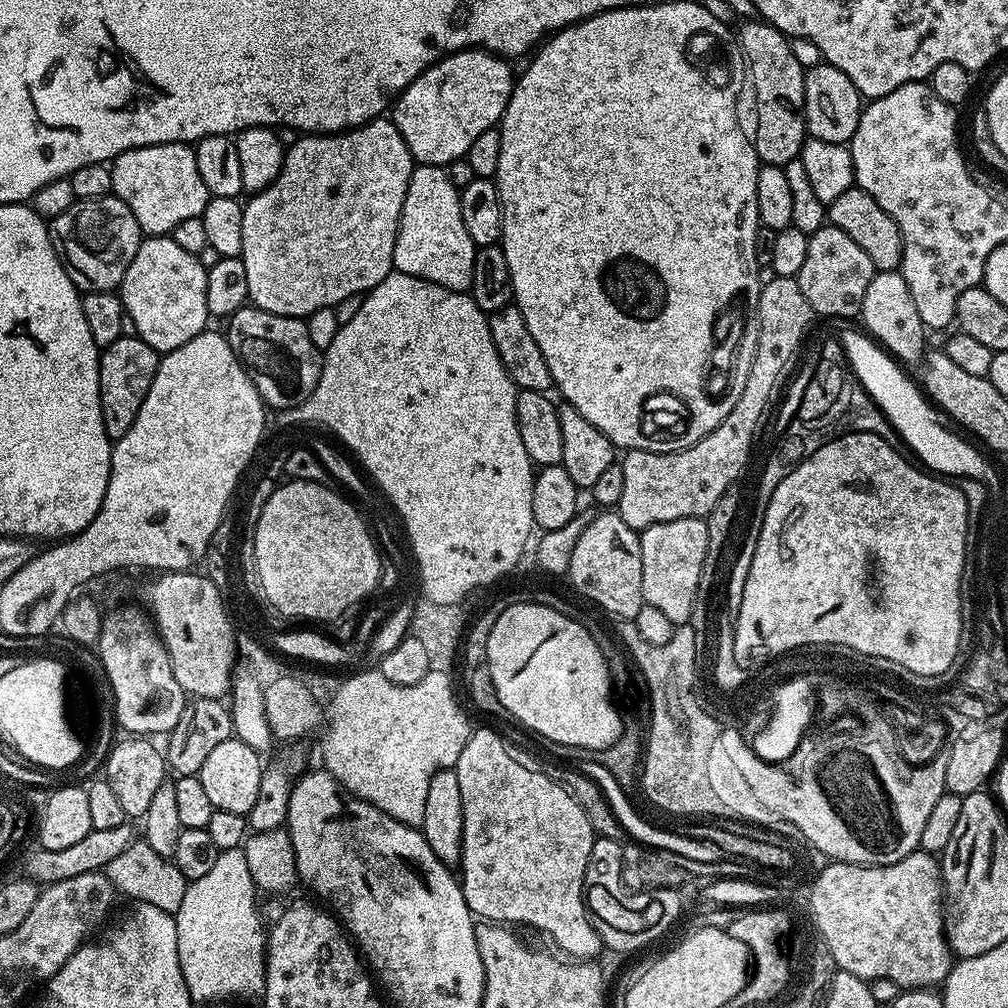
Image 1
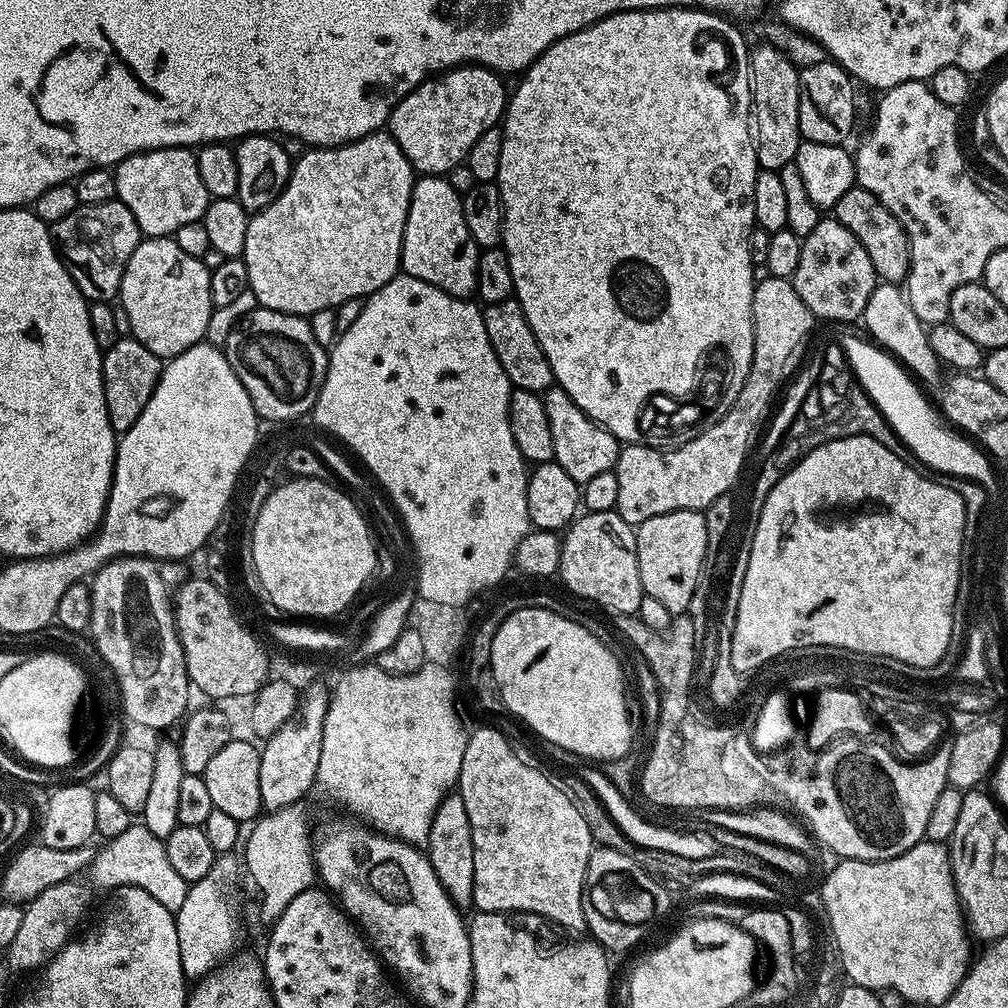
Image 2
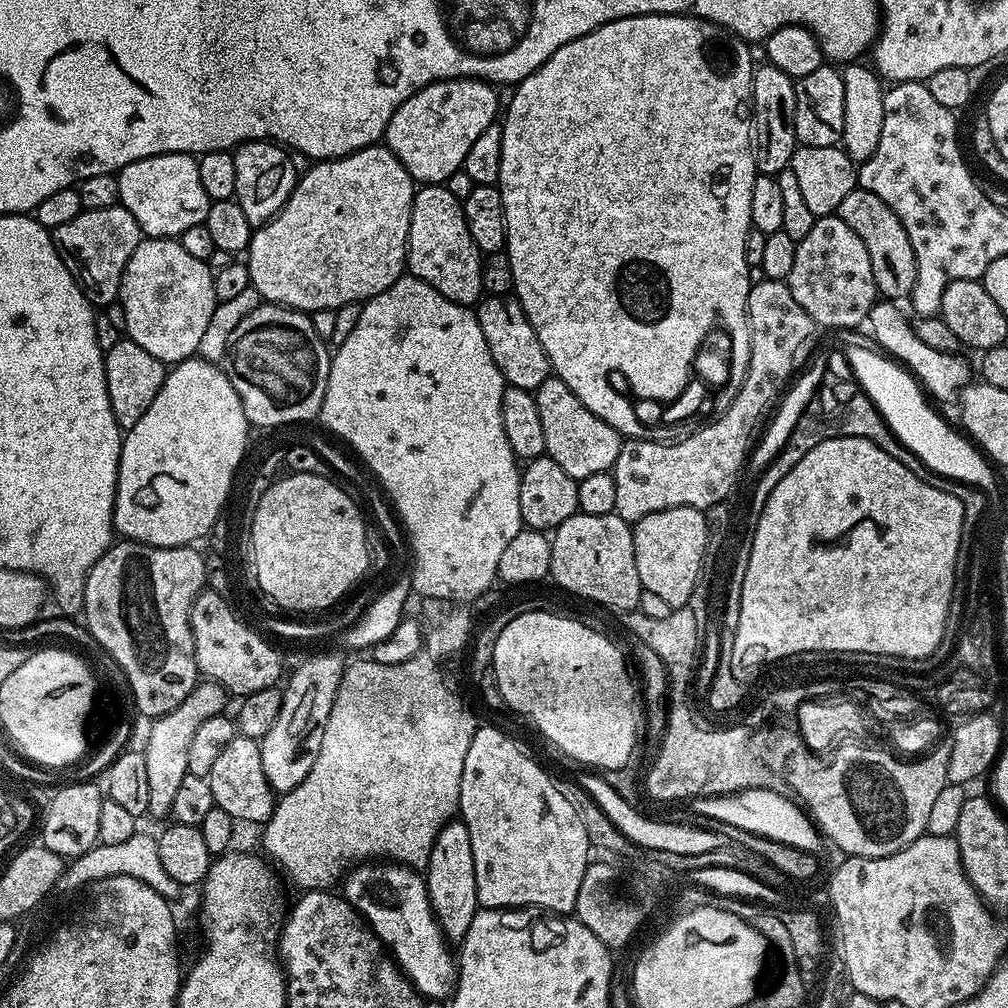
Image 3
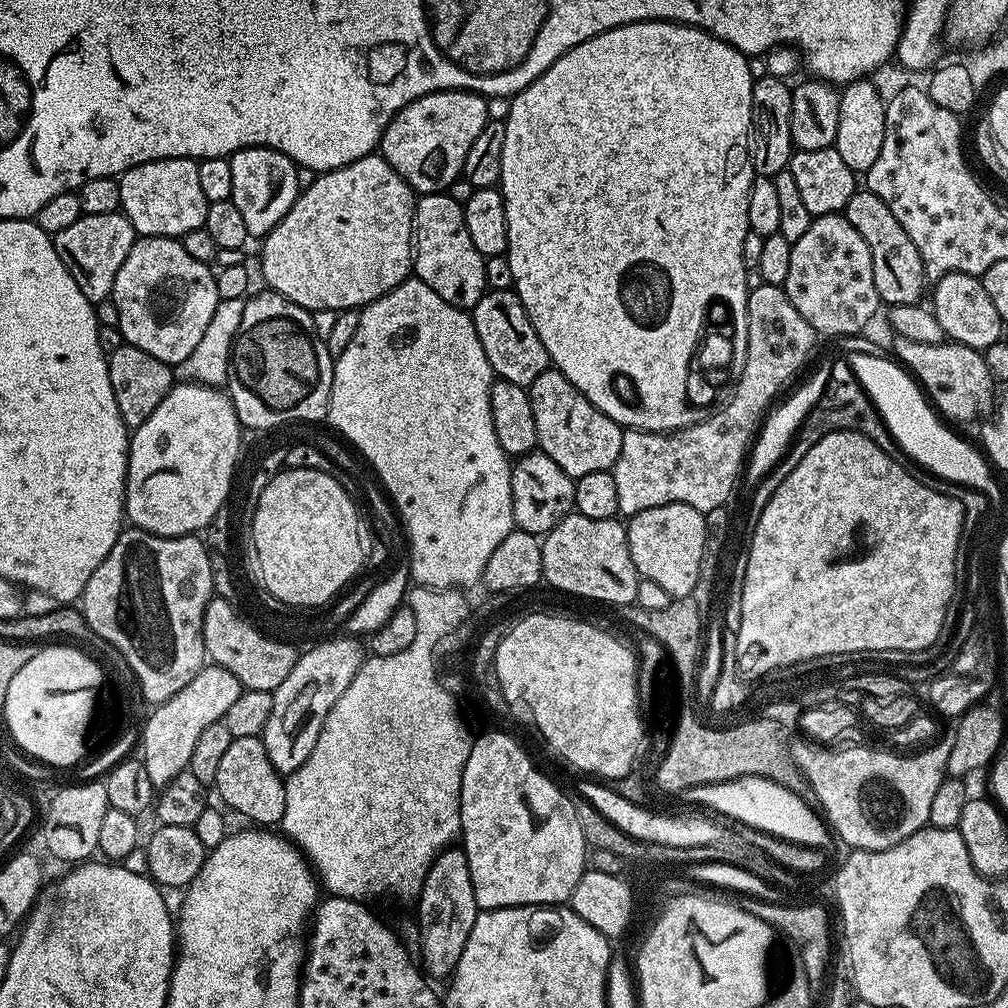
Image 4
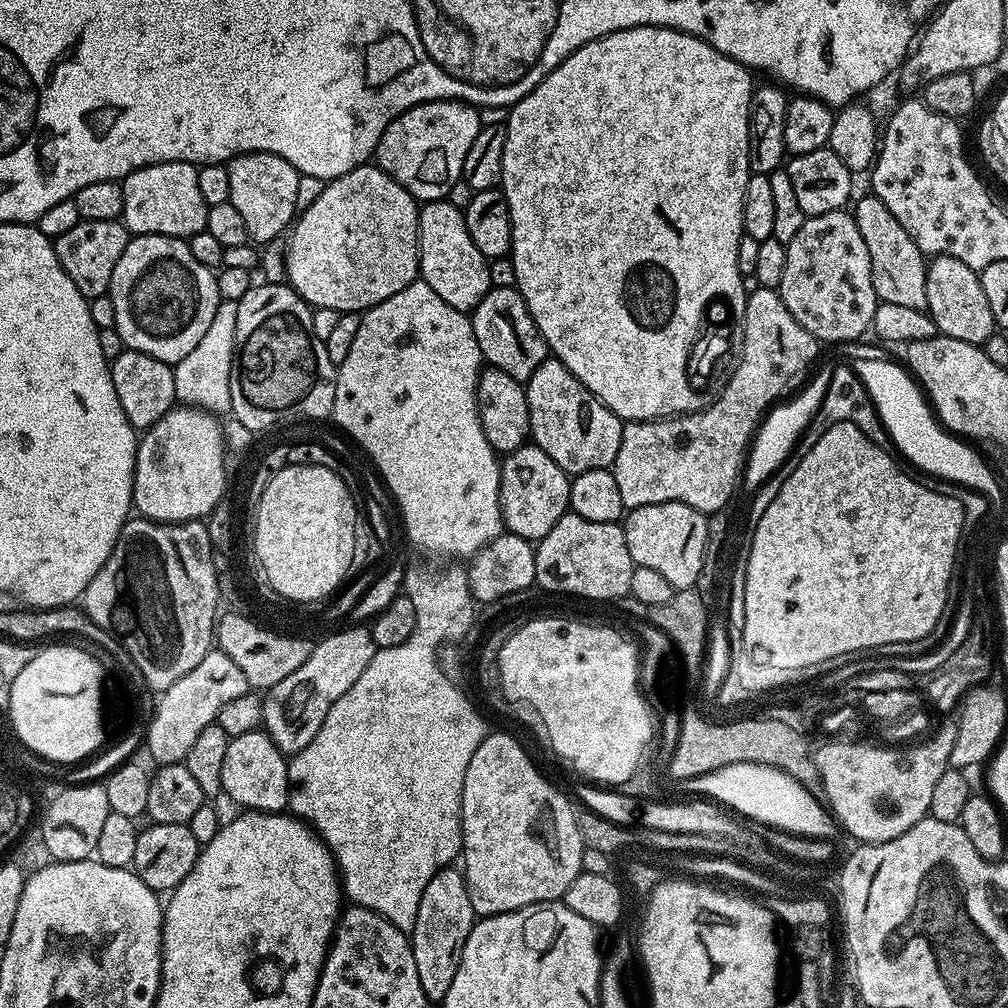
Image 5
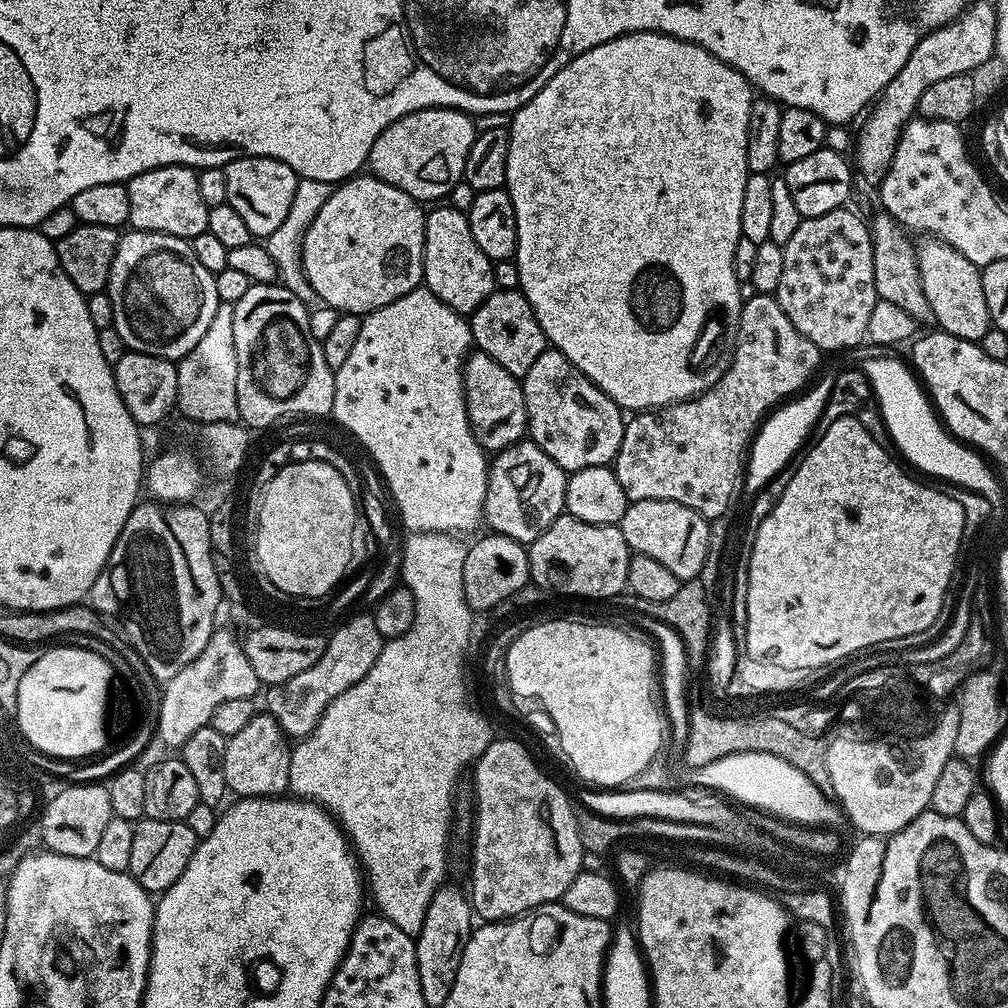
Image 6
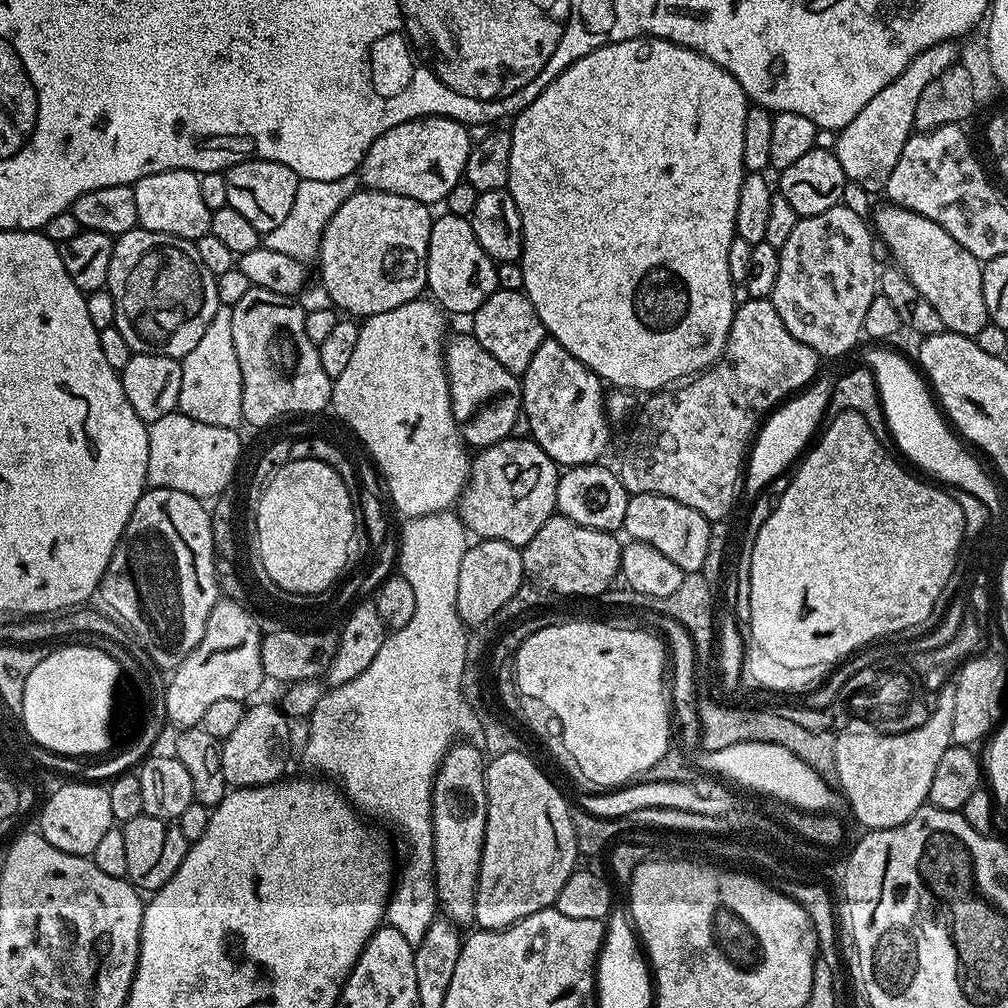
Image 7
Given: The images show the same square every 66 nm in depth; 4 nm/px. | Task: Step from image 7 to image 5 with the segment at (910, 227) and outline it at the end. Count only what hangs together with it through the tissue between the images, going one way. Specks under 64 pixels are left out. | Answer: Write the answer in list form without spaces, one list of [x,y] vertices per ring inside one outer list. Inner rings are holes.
[[[931,257],[926,274],[926,302],[926,311],[936,323],[937,333],[941,336],[983,346],[997,331],[998,325],[994,314],[990,314],[986,294],[982,294],[978,273],[970,266],[966,266],[966,262],[958,262],[958,258]]]

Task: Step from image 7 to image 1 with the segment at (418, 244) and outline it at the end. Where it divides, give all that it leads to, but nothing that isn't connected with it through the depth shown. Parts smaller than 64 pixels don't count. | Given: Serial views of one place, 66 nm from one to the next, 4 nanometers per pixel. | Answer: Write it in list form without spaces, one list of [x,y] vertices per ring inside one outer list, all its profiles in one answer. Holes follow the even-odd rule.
[[[377,118],[362,124],[358,128],[349,128],[346,132],[335,134],[304,134],[299,140],[290,146],[284,153],[282,170],[278,178],[263,192],[258,192],[247,197],[242,214],[242,250],[240,259],[246,266],[246,286],[248,287],[248,299],[255,307],[266,310],[270,314],[279,316],[295,316],[307,318],[314,310],[323,308],[335,308],[351,296],[363,296],[382,278],[386,278],[394,270],[394,242],[400,229],[400,215],[402,214],[402,202],[406,198],[406,186],[410,182],[410,174],[414,167],[414,161],[402,134],[395,124],[388,118]]]

